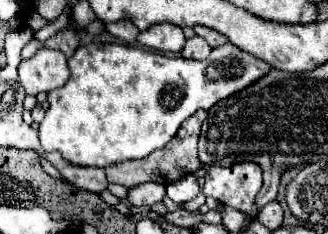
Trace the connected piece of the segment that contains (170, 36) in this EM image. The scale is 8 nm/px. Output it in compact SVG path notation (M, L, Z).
M163 22L163 24L155 24L143 32L139 32L137 42L161 52L173 52L177 54L183 44L185 44L185 34L179 26Z

